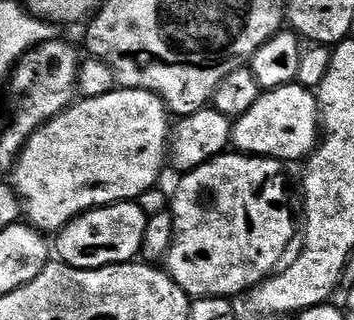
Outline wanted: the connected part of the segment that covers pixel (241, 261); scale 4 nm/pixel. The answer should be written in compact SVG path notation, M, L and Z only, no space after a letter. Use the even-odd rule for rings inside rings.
M221 153L208 163L187 172L176 191L175 238L166 254L166 270L175 279L177 285L189 297L237 297L243 293L251 292L252 288L260 286L285 262L284 254L292 243L292 238L298 235L298 219L292 216L292 195L288 192L288 175L284 172L285 164L279 159L268 159L265 155L245 155L243 153Z

